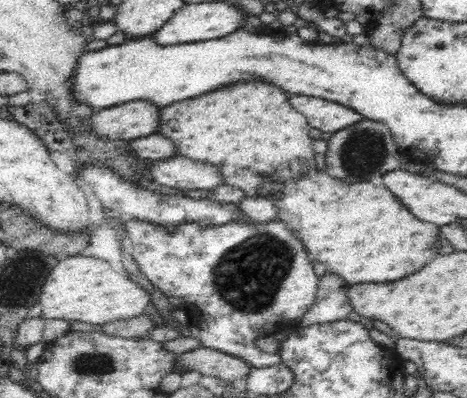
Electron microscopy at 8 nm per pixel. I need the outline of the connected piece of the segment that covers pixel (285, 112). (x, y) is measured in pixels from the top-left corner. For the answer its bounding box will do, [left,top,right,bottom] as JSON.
[157,82,441,286]

